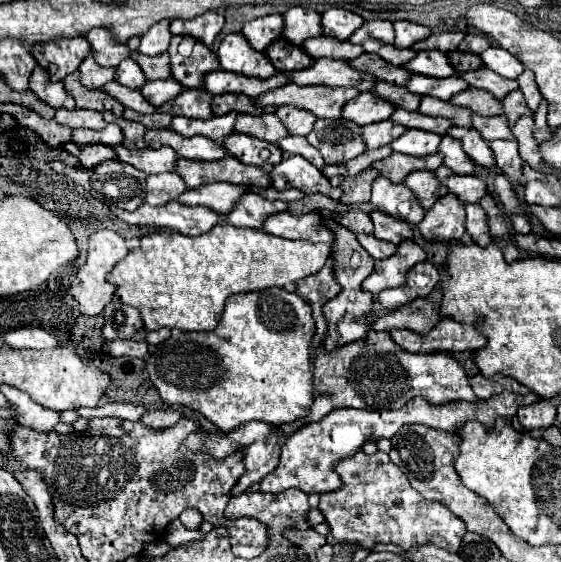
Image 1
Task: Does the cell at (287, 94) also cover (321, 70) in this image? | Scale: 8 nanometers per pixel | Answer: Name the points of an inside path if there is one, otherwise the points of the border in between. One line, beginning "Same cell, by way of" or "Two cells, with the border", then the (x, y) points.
Two cells, with the border (290, 81), (293, 81), (295, 84), (298, 84), (299, 86), (325, 85), (330, 86), (331, 88), (355, 87), (358, 88), (360, 92)

